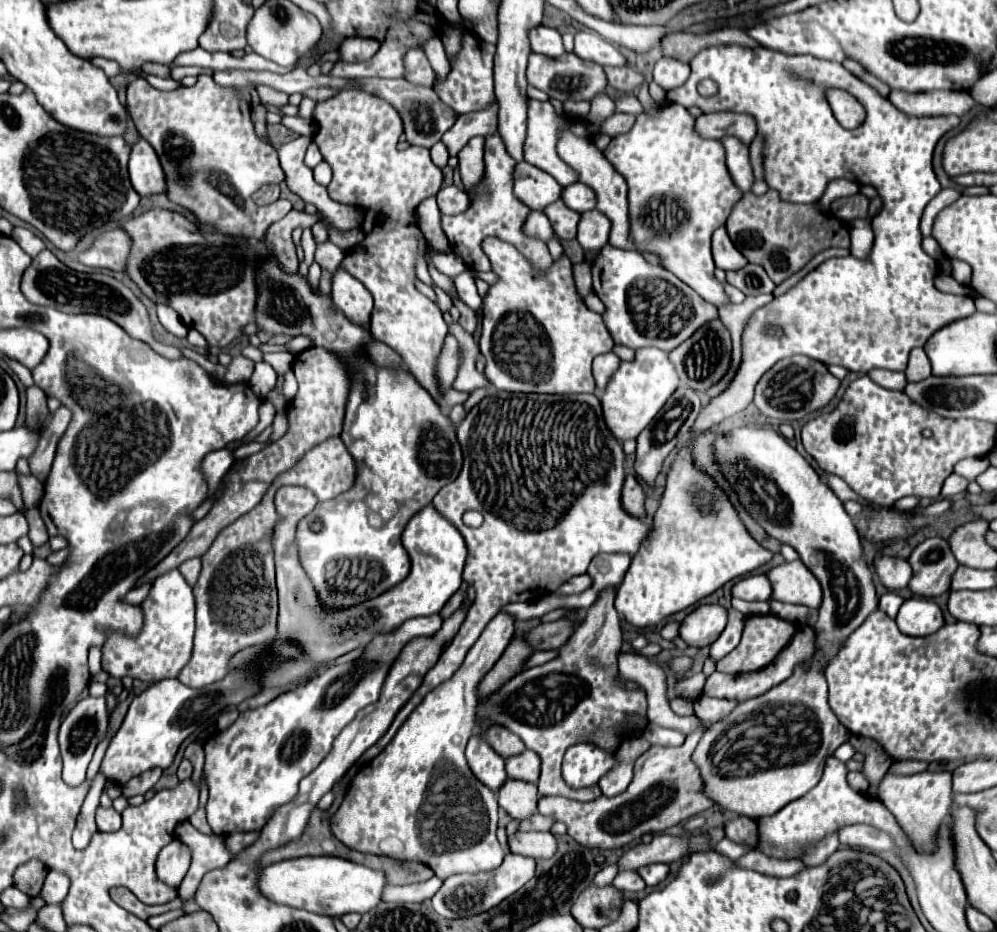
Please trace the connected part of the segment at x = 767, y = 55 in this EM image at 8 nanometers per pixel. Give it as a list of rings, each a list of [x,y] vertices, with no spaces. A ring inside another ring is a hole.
[[[712,46],[702,50],[690,62],[692,74],[690,78],[676,90],[666,94],[668,102],[682,104],[686,108],[698,106],[702,112],[744,112],[754,116],[758,134],[764,136],[764,150],[762,150],[762,166],[764,166],[764,180],[766,184],[780,194],[784,202],[808,204],[818,200],[818,192],[824,192],[826,182],[834,178],[848,178],[864,186],[874,186],[882,198],[882,210],[876,214],[876,228],[874,230],[874,248],[868,260],[858,258],[830,258],[822,262],[816,270],[804,276],[794,288],[786,294],[776,296],[770,304],[756,310],[742,332],[742,362],[738,366],[736,376],[732,382],[698,414],[692,432],[702,432],[712,428],[714,424],[742,412],[754,396],[754,386],[762,378],[762,374],[772,368],[780,358],[804,354],[814,358],[826,366],[838,364],[850,372],[868,374],[874,368],[904,372],[908,354],[916,346],[924,346],[926,340],[940,330],[942,326],[972,316],[976,312],[974,300],[966,296],[944,294],[936,290],[934,276],[938,274],[936,262],[922,250],[922,234],[920,234],[920,216],[924,206],[940,192],[940,184],[932,170],[932,152],[942,134],[950,128],[958,126],[958,116],[908,116],[900,112],[896,106],[890,104],[888,98],[882,98],[876,88],[868,86],[852,72],[848,72],[840,62],[814,58],[810,54],[804,56],[788,56],[776,50],[758,46],[754,50],[742,46]],[[710,78],[718,84],[718,94],[704,98],[698,94],[696,86],[700,80]],[[838,88],[852,94],[866,110],[864,122],[854,130],[844,130],[832,116],[832,108],[826,102],[826,90]],[[778,324],[784,328],[782,338],[766,336],[766,328]]]

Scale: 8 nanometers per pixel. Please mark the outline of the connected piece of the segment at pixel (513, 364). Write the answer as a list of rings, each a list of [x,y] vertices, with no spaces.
[[[486,238],[482,242],[482,250],[484,254],[490,258],[492,262],[492,270],[500,276],[498,284],[490,286],[486,298],[484,298],[484,320],[482,320],[482,336],[480,336],[480,352],[482,356],[486,358],[486,368],[484,368],[484,374],[488,378],[490,384],[494,384],[494,388],[498,390],[508,390],[508,392],[542,392],[542,394],[580,394],[580,392],[594,392],[594,378],[592,378],[592,360],[594,356],[598,354],[604,354],[604,352],[610,352],[612,346],[614,346],[614,340],[612,336],[608,334],[606,326],[604,326],[604,320],[600,314],[592,312],[586,308],[584,300],[576,294],[576,288],[574,288],[574,280],[572,280],[572,264],[566,256],[562,256],[558,262],[552,264],[552,268],[542,274],[542,276],[534,276],[532,272],[532,266],[528,264],[528,260],[524,260],[524,256],[520,256],[520,252],[516,252],[516,248],[500,238]]]

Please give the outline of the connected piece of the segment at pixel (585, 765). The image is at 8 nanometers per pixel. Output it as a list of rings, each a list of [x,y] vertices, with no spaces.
[[[576,744],[568,748],[564,756],[562,776],[572,788],[594,786],[614,766],[614,762],[614,754],[608,754],[594,744]]]

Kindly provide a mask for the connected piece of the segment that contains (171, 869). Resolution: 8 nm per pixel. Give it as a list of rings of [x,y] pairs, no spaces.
[[[174,838],[172,844],[166,844],[158,854],[158,860],[156,860],[158,878],[168,886],[178,888],[180,880],[188,872],[190,858],[192,858],[190,848],[184,842],[180,842],[178,838]]]

